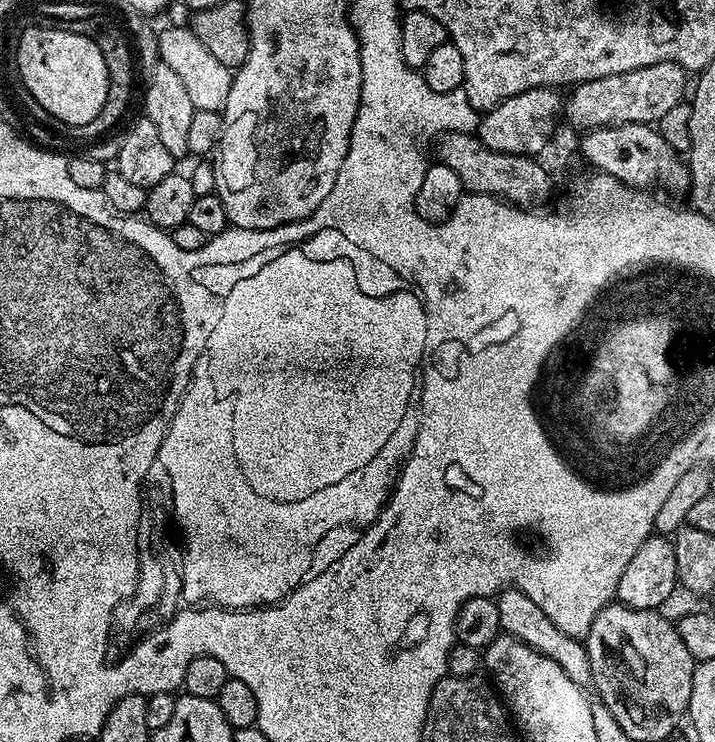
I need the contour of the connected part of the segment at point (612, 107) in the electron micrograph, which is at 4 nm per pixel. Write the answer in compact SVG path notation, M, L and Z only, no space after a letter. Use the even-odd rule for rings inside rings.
M667 60L666 62L658 62L654 66L642 66L642 70L630 70L626 74L610 74L606 78L598 78L597 80L591 80L585 84L575 85L571 89L572 92L569 96L566 96L566 99L562 104L562 116L566 121L568 119L568 124L572 128L580 128L579 130L587 130L589 128L605 128L611 124L651 124L655 125L658 120L660 120L665 113L669 113L675 104L681 103L686 96L686 88L684 92L684 79L686 79L686 73L683 68L679 68L674 62Z

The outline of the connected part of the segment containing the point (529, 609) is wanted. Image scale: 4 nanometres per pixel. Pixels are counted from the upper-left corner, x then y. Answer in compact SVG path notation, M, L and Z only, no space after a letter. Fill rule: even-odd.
M508 586L495 597L495 602L498 606L498 622L503 635L520 640L526 646L538 650L546 658L554 658L554 662L558 662L558 666L566 670L567 677L575 684L584 686L591 681L592 671L587 647L581 641L579 644L576 641L579 639L565 631L561 625L550 622L550 618L542 614L541 608L535 604L534 598L526 598L524 591L517 586Z

